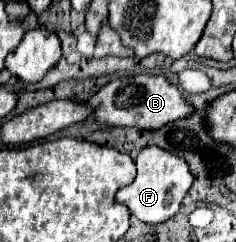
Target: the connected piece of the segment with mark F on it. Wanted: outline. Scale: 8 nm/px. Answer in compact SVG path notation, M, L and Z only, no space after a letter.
M150 145L138 153L136 165L138 165L136 179L116 193L116 201L124 203L134 217L138 217L140 221L144 221L148 225L158 225L158 223L168 221L170 217L174 217L178 213L182 199L192 185L192 173L190 173L186 161L170 151Z

